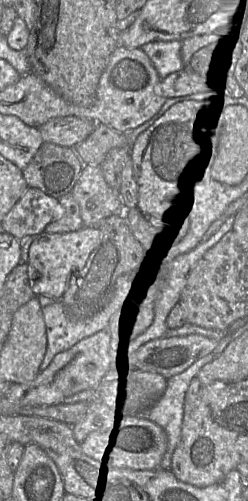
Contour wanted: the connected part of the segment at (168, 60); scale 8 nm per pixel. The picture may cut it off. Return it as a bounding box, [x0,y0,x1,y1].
[141,41,183,79]

